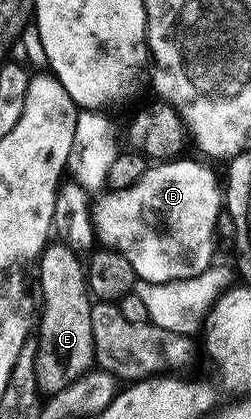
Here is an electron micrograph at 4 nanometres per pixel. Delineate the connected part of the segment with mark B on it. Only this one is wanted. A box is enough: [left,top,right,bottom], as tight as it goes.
[90,157,221,283]

